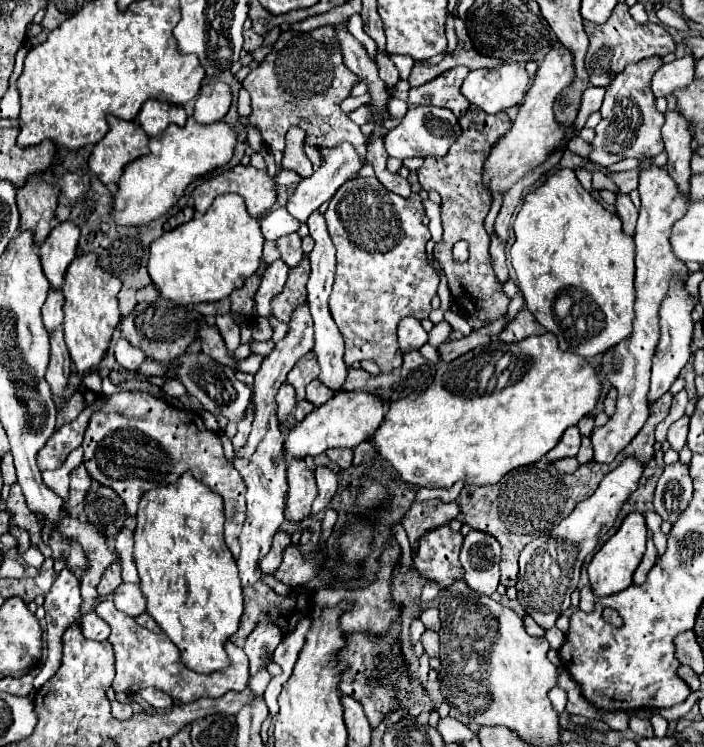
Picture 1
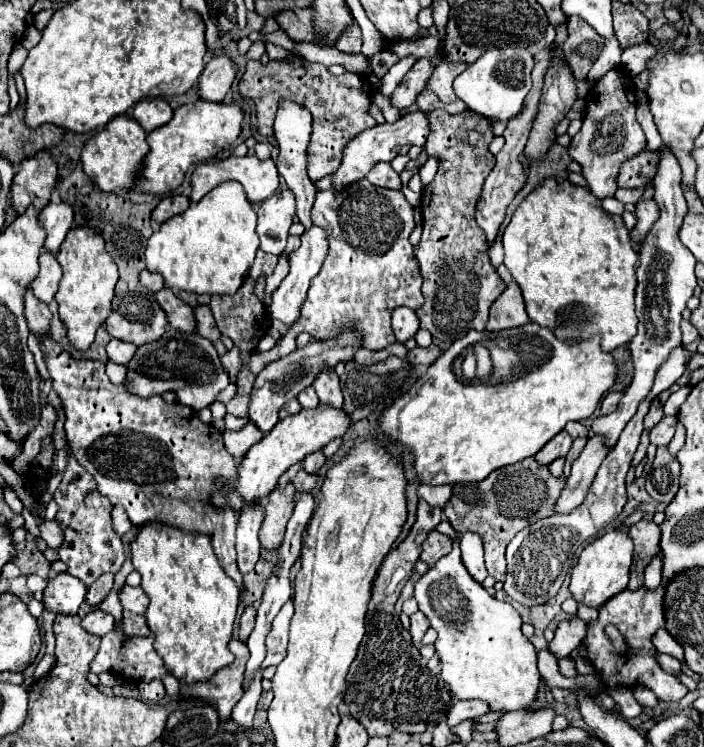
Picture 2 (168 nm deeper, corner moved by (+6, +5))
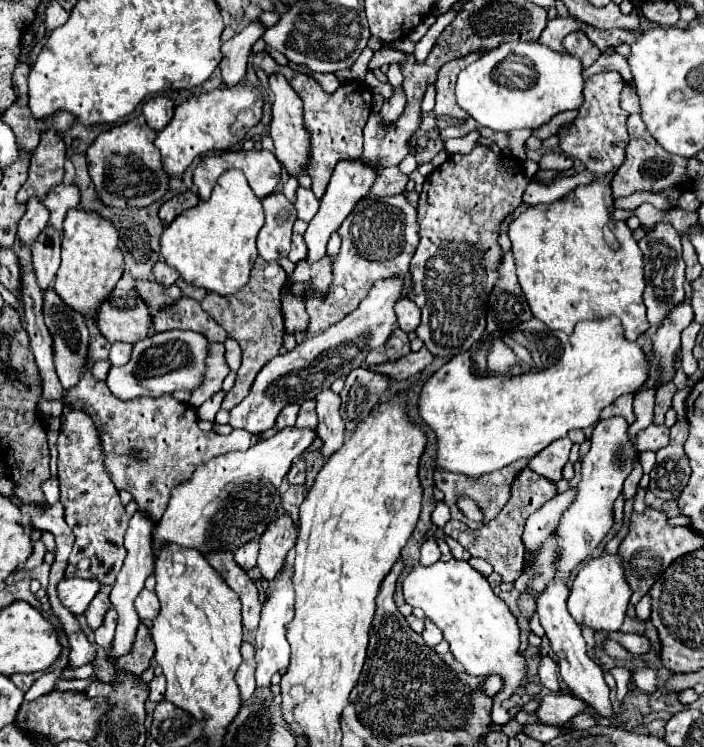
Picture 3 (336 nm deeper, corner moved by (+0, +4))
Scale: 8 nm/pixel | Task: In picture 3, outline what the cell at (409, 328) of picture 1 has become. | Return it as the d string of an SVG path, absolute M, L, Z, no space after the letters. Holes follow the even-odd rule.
M400 298L396 302L394 310L396 310L396 316L398 316L400 330L404 330L408 334L408 332L414 332L418 328L420 310L418 310L418 306L410 298Z

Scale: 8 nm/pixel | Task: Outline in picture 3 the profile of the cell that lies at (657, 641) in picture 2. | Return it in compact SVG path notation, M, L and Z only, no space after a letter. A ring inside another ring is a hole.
M618 630L618 632L608 632L608 638L616 640L618 644L622 644L626 650L630 650L634 654L646 654L652 648L652 642L640 634L626 634L626 632Z

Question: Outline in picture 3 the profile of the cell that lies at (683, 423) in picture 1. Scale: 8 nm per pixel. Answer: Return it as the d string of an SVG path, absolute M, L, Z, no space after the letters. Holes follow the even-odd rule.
M648 426L638 434L638 452L644 450L660 450L670 442L670 428L668 426Z

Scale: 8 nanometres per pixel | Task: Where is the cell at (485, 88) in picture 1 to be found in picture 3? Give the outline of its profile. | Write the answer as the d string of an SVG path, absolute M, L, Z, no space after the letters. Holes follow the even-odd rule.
M538 42L502 44L458 74L456 100L482 126L492 130L538 128L554 114L582 104L582 64L570 54L558 54Z

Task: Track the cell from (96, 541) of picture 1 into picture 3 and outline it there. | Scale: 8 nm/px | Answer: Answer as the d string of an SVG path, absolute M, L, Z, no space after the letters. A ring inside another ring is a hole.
M68 412L66 422L60 430L58 436L58 482L60 482L60 502L64 504L66 512L66 522L72 526L76 542L74 550L70 554L70 564L76 566L82 558L90 560L90 574L96 578L100 584L114 584L116 576L122 568L122 562L126 558L126 548L124 548L124 534L128 528L128 514L124 512L124 506L120 504L118 490L110 482L110 476L106 470L102 470L102 448L98 444L98 430L94 430L94 422L86 418L82 412Z

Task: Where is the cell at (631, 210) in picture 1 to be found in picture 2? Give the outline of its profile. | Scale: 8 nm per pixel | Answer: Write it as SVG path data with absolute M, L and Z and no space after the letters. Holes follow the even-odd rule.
M610 69L600 81L594 83L590 95L586 97L584 121L580 131L572 137L568 145L570 157L582 167L582 177L586 179L590 191L604 199L616 193L616 175L620 165L640 153L646 147L646 137L636 121L636 101L632 81L626 69Z

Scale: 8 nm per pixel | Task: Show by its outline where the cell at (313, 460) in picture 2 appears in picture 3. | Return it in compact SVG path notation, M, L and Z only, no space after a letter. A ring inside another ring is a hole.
M298 460L298 462L290 468L288 482L290 482L290 484L304 484L304 482L306 482L306 462L304 462L304 460Z

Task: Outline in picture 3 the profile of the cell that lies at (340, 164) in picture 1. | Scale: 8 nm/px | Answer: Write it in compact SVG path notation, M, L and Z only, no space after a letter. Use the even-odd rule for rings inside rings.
M274 192L262 198L262 206L266 224L258 234L258 254L266 260L286 258L290 252L292 226L296 222L294 204L282 192Z

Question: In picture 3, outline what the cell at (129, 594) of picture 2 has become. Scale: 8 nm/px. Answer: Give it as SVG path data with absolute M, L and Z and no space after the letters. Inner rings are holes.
M146 588L138 594L134 606L136 606L136 612L138 612L138 616L140 616L142 620L146 620L146 618L152 620L152 618L156 618L158 612L160 612L160 602L158 602L156 594L150 592L150 590L146 590Z

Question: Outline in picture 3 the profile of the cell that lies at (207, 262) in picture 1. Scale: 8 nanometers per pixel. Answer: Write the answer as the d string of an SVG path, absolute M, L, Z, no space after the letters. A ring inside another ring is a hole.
M242 170L222 174L212 190L210 200L182 212L160 236L160 254L164 262L192 286L222 296L234 294L250 278L250 258L258 258L256 236L264 224L264 210L250 190Z

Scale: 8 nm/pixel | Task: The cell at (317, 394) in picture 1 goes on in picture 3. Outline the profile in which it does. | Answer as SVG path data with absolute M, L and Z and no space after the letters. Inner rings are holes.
M306 400L306 402L302 404L296 424L298 424L300 428L316 428L318 416L316 416L316 402L314 402L314 400Z

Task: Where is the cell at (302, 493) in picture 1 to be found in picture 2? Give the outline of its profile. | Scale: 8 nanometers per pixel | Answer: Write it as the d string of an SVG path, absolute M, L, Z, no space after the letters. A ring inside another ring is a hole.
M286 483L284 489L274 489L264 507L264 521L260 527L260 545L266 551L280 547L286 531L286 523L294 509L294 485Z

